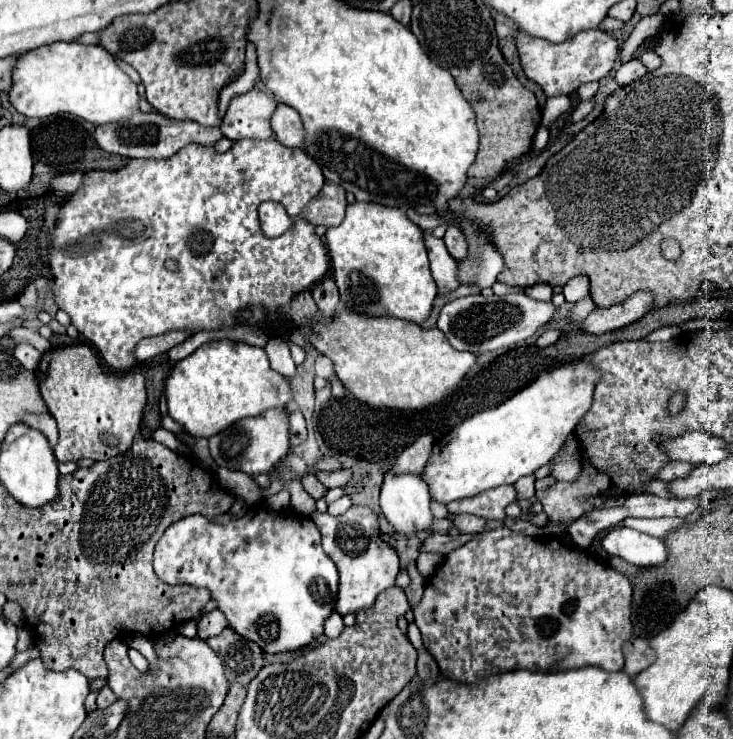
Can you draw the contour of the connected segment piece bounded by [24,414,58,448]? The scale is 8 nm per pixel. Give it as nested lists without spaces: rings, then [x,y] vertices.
[[[44,414],[44,416],[26,416],[24,420],[26,420],[26,424],[28,424],[28,426],[32,426],[32,428],[36,428],[36,430],[44,432],[44,436],[48,438],[48,442],[50,442],[50,446],[52,446],[52,448],[58,444],[56,422],[52,420],[52,416],[50,416],[50,414]]]

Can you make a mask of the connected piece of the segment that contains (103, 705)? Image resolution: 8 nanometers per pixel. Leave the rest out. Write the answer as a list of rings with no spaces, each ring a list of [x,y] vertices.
[[[104,686],[102,690],[100,690],[100,694],[98,694],[98,700],[96,700],[96,704],[98,704],[98,708],[100,710],[106,710],[110,704],[114,704],[118,698],[116,698],[116,694],[108,688],[108,686]]]

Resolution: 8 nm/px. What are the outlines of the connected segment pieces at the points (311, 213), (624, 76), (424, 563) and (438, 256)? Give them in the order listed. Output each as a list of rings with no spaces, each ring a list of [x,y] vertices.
[[[326,184],[320,194],[308,204],[304,210],[304,216],[312,224],[324,224],[324,226],[336,226],[344,220],[346,210],[346,192],[338,184]]]
[[[634,58],[634,60],[622,64],[622,66],[616,70],[614,80],[616,80],[616,84],[624,86],[624,84],[630,84],[632,80],[636,80],[636,78],[640,78],[640,76],[644,76],[644,74],[646,74],[646,68],[642,66],[640,60]]]
[[[422,552],[422,554],[420,554],[420,558],[416,560],[420,574],[422,574],[424,578],[432,576],[432,574],[434,574],[434,570],[438,568],[438,564],[442,562],[442,558],[444,558],[444,556],[440,556],[440,554],[426,554],[426,552]]]
[[[424,230],[424,244],[428,250],[432,276],[438,284],[438,292],[446,294],[454,288],[458,288],[458,284],[456,284],[456,260],[448,254],[444,240],[436,238],[432,234],[432,230]]]

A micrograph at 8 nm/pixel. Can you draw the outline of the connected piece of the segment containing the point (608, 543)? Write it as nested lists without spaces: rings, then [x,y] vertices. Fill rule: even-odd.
[[[626,526],[612,528],[602,538],[602,548],[610,556],[620,556],[636,566],[660,566],[668,560],[668,548],[664,540],[630,530]]]

